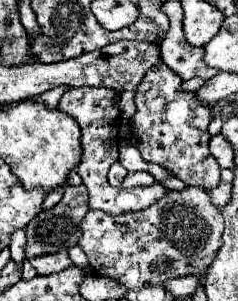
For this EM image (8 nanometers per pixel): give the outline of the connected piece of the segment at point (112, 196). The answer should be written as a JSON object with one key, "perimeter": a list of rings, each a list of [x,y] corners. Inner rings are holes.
{"perimeter":[[[90,88],[90,90],[68,90],[58,102],[58,108],[70,116],[76,118],[76,122],[82,128],[82,158],[76,168],[80,174],[84,186],[88,188],[88,208],[90,210],[104,210],[108,214],[122,214],[122,212],[136,212],[148,208],[148,204],[156,202],[166,194],[168,190],[154,182],[152,186],[140,188],[140,200],[138,200],[138,188],[112,188],[106,180],[106,168],[110,168],[118,160],[118,102],[120,92],[110,88]],[[84,162],[84,172],[82,172]]]}

